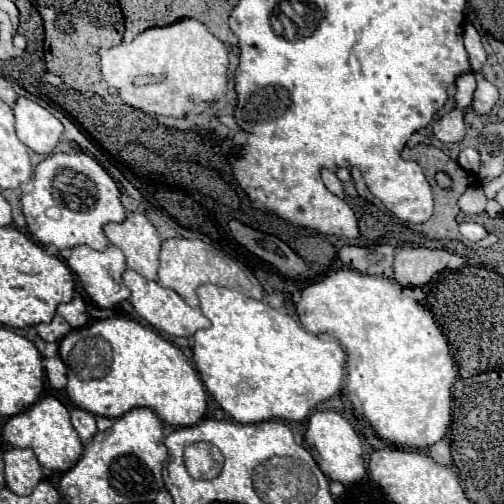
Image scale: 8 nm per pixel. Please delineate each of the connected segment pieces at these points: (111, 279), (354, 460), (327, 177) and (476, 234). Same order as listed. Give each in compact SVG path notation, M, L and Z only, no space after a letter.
M76 246L76 248L72 248L72 256L68 260L68 266L82 282L86 294L100 308L112 308L130 296L130 290L122 284L122 272L126 270L126 260L124 260L122 250L116 246L108 246L104 252L98 252L90 246Z
M324 410L324 412L314 412L308 418L308 428L306 428L306 444L310 446L310 450L314 450L320 458L316 458L320 470L334 482L342 482L342 484L352 484L358 482L364 474L366 474L366 466L364 466L364 450L362 450L362 442L358 438L358 434L354 432L352 424L340 416L338 412L332 410Z
M322 168L320 174L322 174L324 186L326 186L332 194L336 194L336 196L342 198L342 196L344 196L344 190L342 190L342 182L336 178L336 174L334 174L332 170L328 170L328 168Z
M464 222L464 224L460 224L460 232L470 242L478 242L478 240L482 240L488 234L486 228L480 226L480 224L476 224L476 222Z

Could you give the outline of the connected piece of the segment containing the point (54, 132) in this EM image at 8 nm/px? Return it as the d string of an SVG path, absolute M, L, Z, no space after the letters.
M18 98L14 106L14 116L16 134L22 144L26 144L30 150L42 156L54 152L64 132L62 122L54 114L50 114L46 108L28 98Z

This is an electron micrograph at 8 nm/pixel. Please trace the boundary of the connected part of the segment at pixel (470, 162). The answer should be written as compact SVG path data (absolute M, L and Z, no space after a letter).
M464 148L460 152L458 162L460 162L460 166L464 166L464 170L468 170L470 174L476 174L480 168L480 154L474 148Z

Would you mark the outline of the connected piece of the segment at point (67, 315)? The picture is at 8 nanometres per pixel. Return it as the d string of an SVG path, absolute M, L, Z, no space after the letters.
M80 296L70 300L70 302L66 302L66 304L60 304L56 314L60 314L72 328L82 328L86 322L89 322L84 300Z

